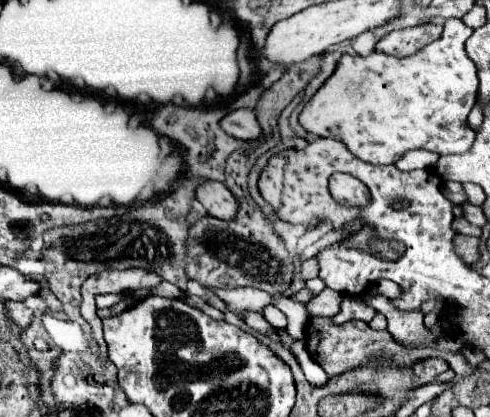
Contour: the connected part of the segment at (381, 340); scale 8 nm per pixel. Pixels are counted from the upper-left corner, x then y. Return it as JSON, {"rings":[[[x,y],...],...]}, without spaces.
{"rings":[[[314,317],[308,327],[306,327],[306,345],[310,349],[310,355],[314,357],[314,361],[318,361],[322,365],[322,369],[328,373],[328,375],[338,375],[338,373],[344,373],[352,367],[358,367],[364,359],[376,355],[376,353],[386,353],[386,355],[392,355],[392,359],[400,365],[412,365],[414,361],[420,361],[420,359],[426,359],[430,355],[436,355],[432,353],[430,349],[408,349],[408,347],[400,347],[392,335],[388,331],[374,331],[368,323],[364,321],[346,321],[342,325],[334,325],[330,319],[324,319],[324,317]]]}

